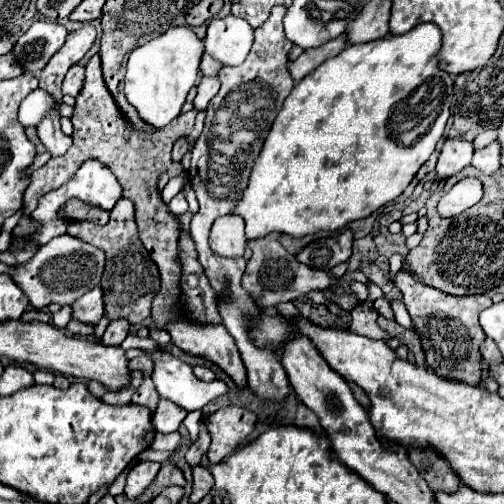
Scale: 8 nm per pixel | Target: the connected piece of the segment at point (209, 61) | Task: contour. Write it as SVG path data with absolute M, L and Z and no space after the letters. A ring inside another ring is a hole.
M204 54L204 56L202 56L200 70L202 70L202 74L204 74L204 76L216 76L216 74L220 72L220 68L222 68L222 64L220 64L220 62L216 62L212 56L208 56L208 54Z

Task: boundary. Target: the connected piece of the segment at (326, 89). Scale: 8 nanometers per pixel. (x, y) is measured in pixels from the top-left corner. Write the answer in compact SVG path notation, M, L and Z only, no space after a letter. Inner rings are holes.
M424 22L424 24L412 28L406 34L400 34L400 36L390 34L390 36L384 36L384 38L380 38L376 42L364 42L364 44L346 46L340 52L340 56L328 58L328 62L322 62L318 66L318 70L314 70L312 74L304 76L294 86L290 96L286 98L282 110L278 112L278 116L276 116L276 120L274 120L274 124L272 124L272 128L270 128L270 132L268 132L268 136L264 140L264 146L262 146L262 150L260 150L260 154L258 154L258 158L254 162L248 188L244 190L244 196L238 202L238 206L232 210L232 214L242 216L244 222L246 222L246 238L256 240L256 238L266 236L268 232L284 232L284 234L290 234L294 238L300 238L300 236L306 236L306 234L316 234L320 230L340 230L346 224L350 224L352 220L366 218L374 210L378 210L382 204L398 198L406 190L406 186L410 184L410 180L414 178L418 168L434 152L438 140L444 134L446 122L450 118L450 100L454 96L454 78L448 72L440 70L440 64L438 64L440 46L442 46L440 28L434 22Z

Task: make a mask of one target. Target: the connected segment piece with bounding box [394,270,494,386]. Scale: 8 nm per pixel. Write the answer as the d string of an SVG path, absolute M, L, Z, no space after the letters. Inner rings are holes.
M406 270L398 272L394 284L402 292L404 304L414 324L414 332L422 340L428 368L444 380L456 380L456 382L466 382L470 386L478 386L482 378L482 370L484 370L480 346L486 340L486 334L478 322L478 316L484 308L494 304L492 298L488 294L450 296L450 294L444 294L436 288L430 288L418 282Z

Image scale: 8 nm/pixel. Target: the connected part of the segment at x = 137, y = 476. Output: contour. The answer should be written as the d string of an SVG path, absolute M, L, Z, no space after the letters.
M136 462L130 472L128 472L128 478L126 478L126 488L124 488L124 494L130 498L130 500L136 500L150 484L152 480L156 478L158 470L160 470L160 462Z

